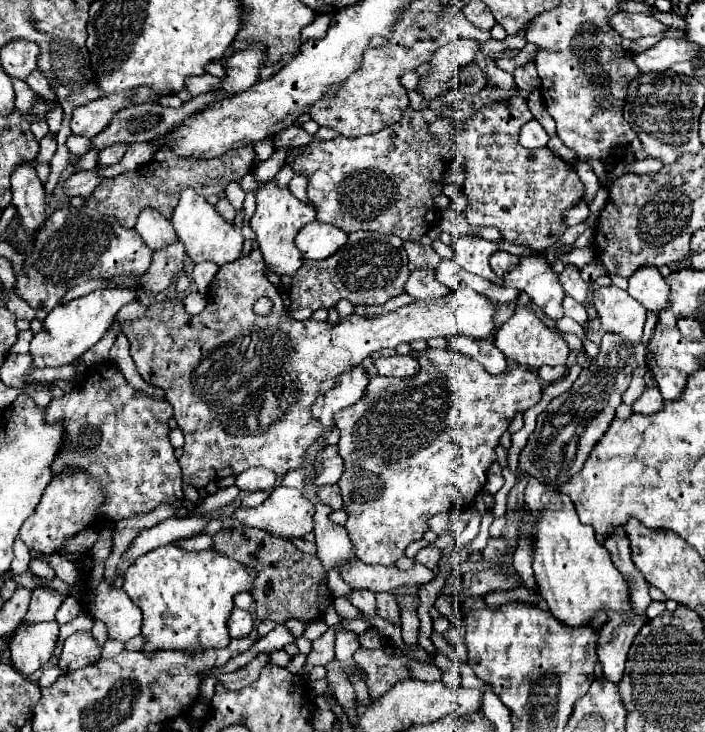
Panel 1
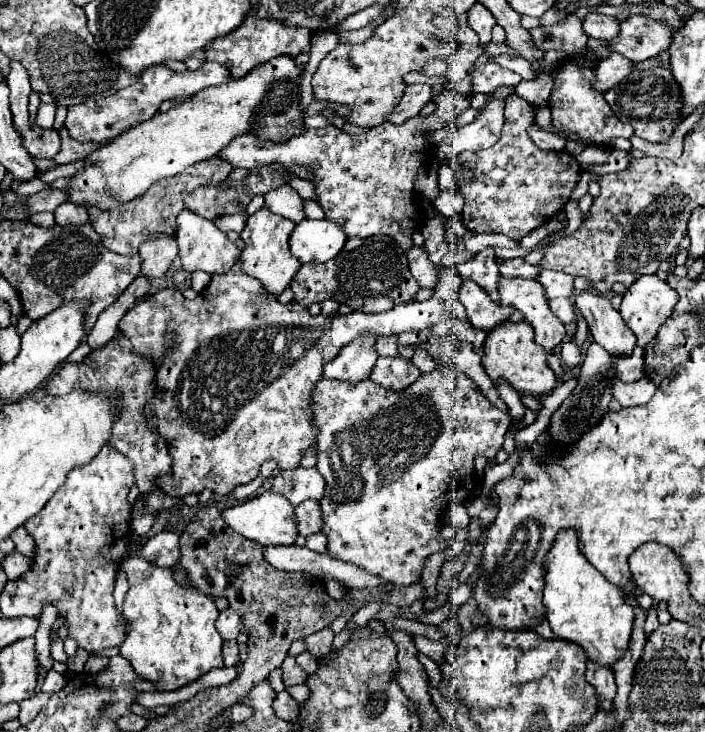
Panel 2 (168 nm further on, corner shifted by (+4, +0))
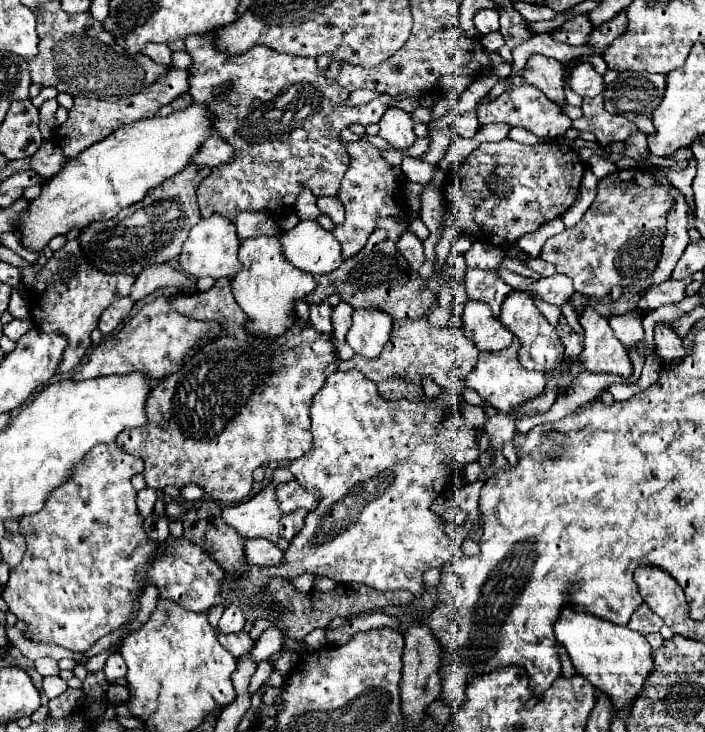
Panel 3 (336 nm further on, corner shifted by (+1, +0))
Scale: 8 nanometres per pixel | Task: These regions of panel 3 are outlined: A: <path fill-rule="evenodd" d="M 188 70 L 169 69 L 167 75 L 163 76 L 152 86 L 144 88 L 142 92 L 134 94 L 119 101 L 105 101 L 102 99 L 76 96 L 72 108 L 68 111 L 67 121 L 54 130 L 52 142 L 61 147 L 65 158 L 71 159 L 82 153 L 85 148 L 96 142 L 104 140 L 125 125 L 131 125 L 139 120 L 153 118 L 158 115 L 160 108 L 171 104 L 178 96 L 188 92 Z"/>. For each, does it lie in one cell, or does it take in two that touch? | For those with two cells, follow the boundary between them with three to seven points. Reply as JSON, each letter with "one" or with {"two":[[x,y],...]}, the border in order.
{"A":"one"}

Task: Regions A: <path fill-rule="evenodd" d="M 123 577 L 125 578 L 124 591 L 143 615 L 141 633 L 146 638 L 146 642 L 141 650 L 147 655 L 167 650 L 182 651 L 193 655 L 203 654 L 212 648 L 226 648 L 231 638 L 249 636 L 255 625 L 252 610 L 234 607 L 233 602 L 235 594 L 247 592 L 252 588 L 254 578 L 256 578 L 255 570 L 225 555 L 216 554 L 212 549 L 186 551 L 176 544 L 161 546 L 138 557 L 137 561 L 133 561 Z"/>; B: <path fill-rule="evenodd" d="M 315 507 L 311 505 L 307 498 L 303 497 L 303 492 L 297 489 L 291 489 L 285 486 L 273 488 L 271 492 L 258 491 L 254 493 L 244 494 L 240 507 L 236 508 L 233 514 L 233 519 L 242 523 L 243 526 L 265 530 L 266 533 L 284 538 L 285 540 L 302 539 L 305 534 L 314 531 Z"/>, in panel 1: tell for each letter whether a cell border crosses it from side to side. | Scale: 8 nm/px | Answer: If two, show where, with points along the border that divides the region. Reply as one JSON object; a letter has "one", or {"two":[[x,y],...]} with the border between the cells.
{"A":{"two":[[233,606],[226,623],[231,637]]},"B":{"two":[[271,492],[257,505],[241,505]]}}

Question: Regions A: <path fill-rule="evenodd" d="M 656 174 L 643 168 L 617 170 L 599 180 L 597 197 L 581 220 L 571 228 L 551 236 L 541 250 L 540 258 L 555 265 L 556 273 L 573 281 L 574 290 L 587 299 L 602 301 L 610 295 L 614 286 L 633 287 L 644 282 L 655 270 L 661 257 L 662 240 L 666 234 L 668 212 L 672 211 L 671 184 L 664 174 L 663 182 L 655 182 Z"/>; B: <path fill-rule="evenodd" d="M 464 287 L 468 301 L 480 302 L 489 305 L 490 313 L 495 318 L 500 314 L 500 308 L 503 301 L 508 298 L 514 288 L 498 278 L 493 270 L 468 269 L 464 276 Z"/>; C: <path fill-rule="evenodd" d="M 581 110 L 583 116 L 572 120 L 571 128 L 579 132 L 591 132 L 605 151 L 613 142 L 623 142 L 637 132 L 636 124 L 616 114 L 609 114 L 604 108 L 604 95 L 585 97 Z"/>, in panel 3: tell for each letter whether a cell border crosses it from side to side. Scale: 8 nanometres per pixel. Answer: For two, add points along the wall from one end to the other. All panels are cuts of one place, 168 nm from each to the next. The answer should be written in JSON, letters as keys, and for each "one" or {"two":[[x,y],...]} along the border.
{"A":"one","B":"one","C":"one"}

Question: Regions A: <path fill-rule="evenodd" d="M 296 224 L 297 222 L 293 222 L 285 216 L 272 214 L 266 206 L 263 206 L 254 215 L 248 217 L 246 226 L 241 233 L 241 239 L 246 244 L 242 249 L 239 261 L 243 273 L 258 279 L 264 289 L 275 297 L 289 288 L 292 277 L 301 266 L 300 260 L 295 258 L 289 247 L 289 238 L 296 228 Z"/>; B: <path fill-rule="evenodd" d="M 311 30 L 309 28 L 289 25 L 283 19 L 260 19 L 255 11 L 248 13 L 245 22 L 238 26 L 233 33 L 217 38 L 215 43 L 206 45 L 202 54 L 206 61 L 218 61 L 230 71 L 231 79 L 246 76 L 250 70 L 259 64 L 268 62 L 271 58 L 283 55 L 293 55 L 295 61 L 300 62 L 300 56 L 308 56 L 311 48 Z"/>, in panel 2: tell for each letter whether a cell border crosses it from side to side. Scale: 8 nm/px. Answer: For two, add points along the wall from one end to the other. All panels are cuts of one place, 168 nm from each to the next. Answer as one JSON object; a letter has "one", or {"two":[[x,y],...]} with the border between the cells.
{"A":"one","B":"one"}

